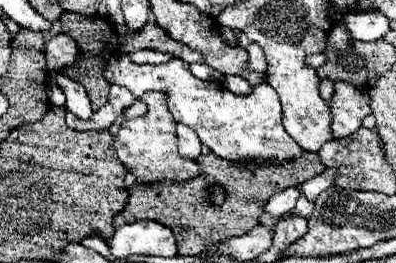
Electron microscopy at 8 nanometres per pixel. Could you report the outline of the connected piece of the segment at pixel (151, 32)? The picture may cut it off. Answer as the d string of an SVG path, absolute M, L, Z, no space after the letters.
M146 24L146 28L142 28L142 32L138 32L133 38L118 34L118 42L121 52L125 54L132 53L136 50L150 49L164 52L164 54L172 54L188 64L192 62L204 62L200 52L188 50L184 44L178 44L176 40L170 40L170 36L166 36L156 24Z

